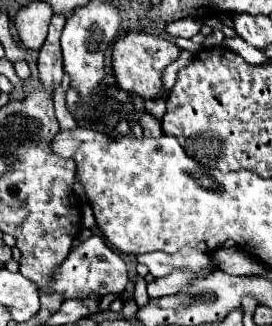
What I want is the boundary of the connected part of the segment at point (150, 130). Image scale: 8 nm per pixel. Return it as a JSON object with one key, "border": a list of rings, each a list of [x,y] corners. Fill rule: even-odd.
{"border":[[[143,113],[143,115],[141,115],[139,125],[143,127],[143,135],[145,135],[145,137],[153,137],[153,139],[157,139],[157,137],[163,135],[163,131],[161,131],[161,123],[159,123],[153,115],[149,115],[149,113]]]}

